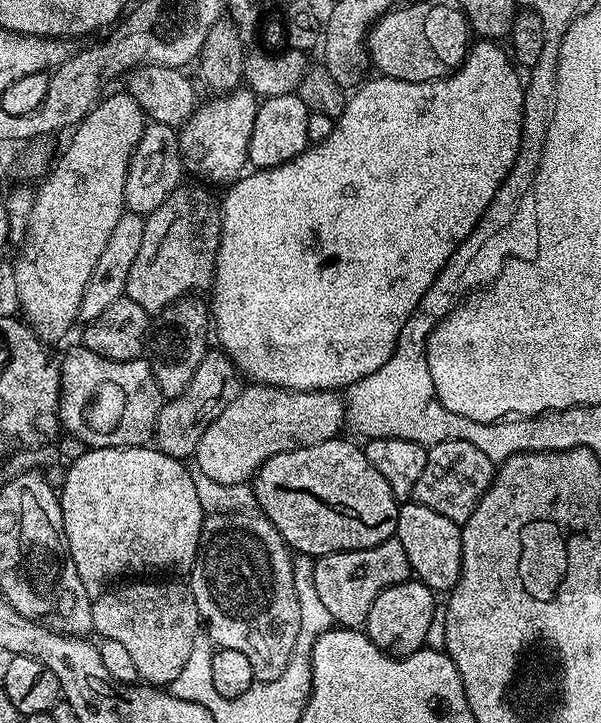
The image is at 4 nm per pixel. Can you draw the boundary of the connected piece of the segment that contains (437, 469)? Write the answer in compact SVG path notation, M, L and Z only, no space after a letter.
M451 440L438 442L428 449L426 467L414 486L411 499L422 506L430 506L442 518L450 518L450 522L463 525L474 514L478 502L486 494L492 484L494 465L478 446L470 446L470 442Z

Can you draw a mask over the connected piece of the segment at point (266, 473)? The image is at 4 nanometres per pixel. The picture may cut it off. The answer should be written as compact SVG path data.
M344 439L327 440L318 442L318 446L274 454L274 458L267 460L256 471L251 481L259 511L267 516L293 553L319 558L331 552L378 546L383 540L391 540L396 535L396 519L400 509L396 495L390 486L386 486L386 478L370 466L363 447Z

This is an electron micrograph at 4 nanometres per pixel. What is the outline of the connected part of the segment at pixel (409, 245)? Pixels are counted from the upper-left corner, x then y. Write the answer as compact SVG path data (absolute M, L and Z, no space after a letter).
M483 38L477 39L475 43L469 47L468 56L464 59L464 63L461 64L452 75L443 76L440 80L406 82L405 80L395 80L389 76L381 75L377 75L375 77L376 80L372 80L373 78L365 79L364 83L359 85L359 87L347 97L342 114L335 117L332 129L330 130L330 138L326 138L317 144L312 144L305 148L302 154L298 154L293 160L287 160L284 164L279 164L273 168L249 171L247 174L240 176L240 178L225 191L229 192L225 194L224 200L222 196L220 245L218 246L218 254L216 255L216 278L212 281L212 287L210 289L210 295L212 295L210 320L214 325L215 339L216 336L220 339L219 347L226 350L228 357L236 363L236 368L239 370L241 377L248 379L249 376L249 381L251 381L252 384L269 384L275 388L289 388L295 392L347 390L351 388L353 384L357 384L362 378L366 378L366 374L374 374L374 370L378 370L378 366L382 366L382 362L386 362L386 358L390 358L390 354L398 342L398 334L402 330L402 326L406 326L410 314L414 314L414 310L418 306L422 294L426 294L426 290L430 290L434 278L438 278L438 274L444 269L446 262L452 257L456 247L467 238L473 222L478 222L480 208L487 206L488 196L492 196L492 192L496 189L496 184L502 184L504 168L511 166L513 161L518 158L518 146L522 138L522 106L524 105L525 81L522 79L522 76L519 76L521 73L514 63L513 57L509 55L507 51L504 53L500 47L501 45L499 43L491 40L485 40Z

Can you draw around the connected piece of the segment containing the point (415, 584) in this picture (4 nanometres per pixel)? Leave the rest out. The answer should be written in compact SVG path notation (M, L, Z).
M409 578L398 586L390 586L374 598L366 631L370 642L378 646L389 656L409 656L419 652L426 645L426 633L430 630L430 618L438 610L437 593L427 588L421 580Z

